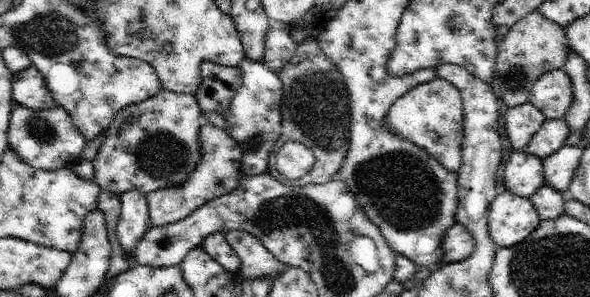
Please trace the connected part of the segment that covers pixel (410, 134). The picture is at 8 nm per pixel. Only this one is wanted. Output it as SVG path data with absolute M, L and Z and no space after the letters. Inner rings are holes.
M436 77L433 81L410 89L391 105L386 126L405 139L425 149L447 169L458 172L461 167L461 148L464 138L464 107L460 91L447 80Z

